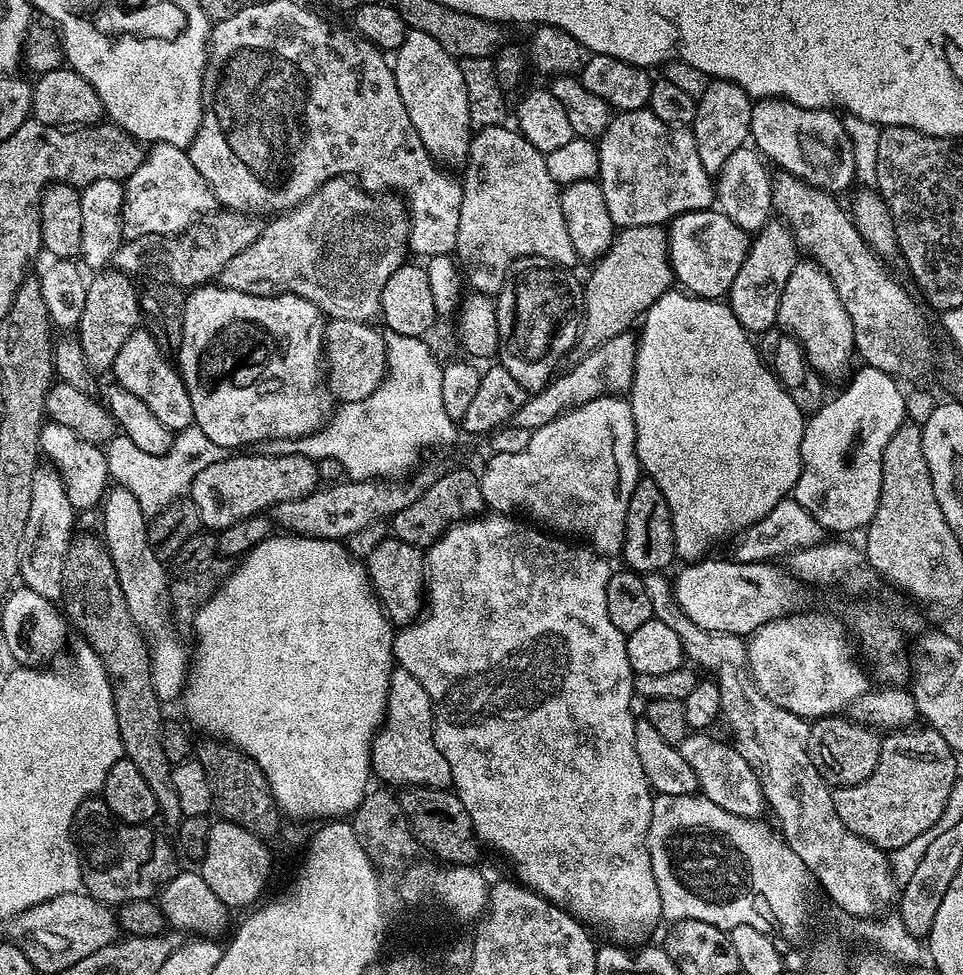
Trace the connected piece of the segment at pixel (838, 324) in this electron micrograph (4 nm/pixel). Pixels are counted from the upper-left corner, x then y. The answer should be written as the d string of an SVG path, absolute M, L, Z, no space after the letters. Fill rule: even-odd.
M811 258L801 259L794 266L790 282L786 282L786 290L782 290L776 323L787 335L803 344L808 363L825 378L842 375L852 356L854 360L856 343L850 314L846 314L846 306L842 306L842 298L838 298L838 290L834 290L828 273Z

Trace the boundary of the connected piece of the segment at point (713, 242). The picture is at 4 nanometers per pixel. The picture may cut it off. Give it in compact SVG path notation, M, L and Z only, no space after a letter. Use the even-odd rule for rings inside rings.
M687 212L671 221L668 233L668 259L681 289L706 300L720 300L732 289L738 270L748 256L749 233L743 232L725 212ZM681 284L681 285L680 285Z

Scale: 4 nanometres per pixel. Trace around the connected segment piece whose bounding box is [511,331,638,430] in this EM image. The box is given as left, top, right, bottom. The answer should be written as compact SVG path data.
M626 331L598 345L593 352L581 355L581 360L569 372L561 371L541 392L528 396L522 410L514 414L511 425L535 430L546 426L546 422L554 422L556 416L569 412L571 408L582 406L594 398L627 393L631 389L632 374L636 370L637 343L637 337L631 331Z

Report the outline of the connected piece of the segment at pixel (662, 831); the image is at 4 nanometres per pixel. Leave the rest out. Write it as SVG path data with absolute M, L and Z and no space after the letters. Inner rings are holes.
M703 794L694 796L657 795L652 802L652 817L648 831L648 852L662 898L663 919L697 920L731 930L734 926L754 926L754 930L772 934L778 930L782 908L790 908L796 916L800 906L800 880L805 871L804 863L790 850L783 835L763 819L747 820L735 816L722 806L710 802Z

